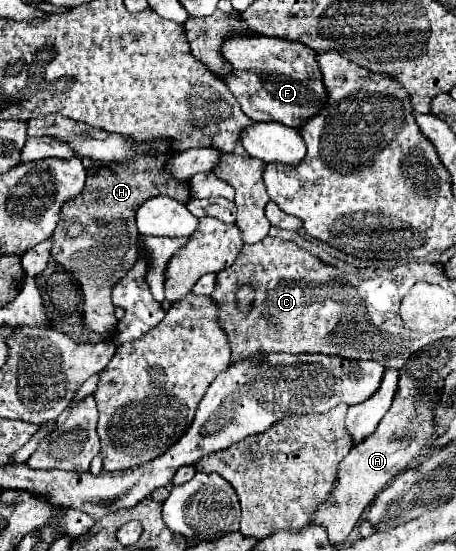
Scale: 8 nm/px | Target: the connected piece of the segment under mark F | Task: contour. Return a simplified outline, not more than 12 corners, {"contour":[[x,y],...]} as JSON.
{"contour":[[232,30],[222,80],[256,122],[326,104],[316,52]]}

